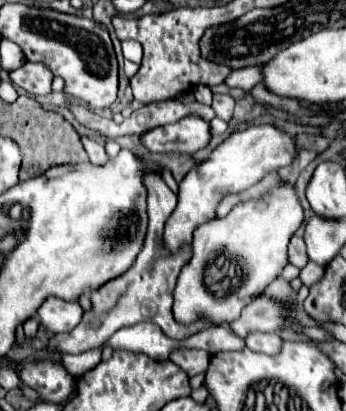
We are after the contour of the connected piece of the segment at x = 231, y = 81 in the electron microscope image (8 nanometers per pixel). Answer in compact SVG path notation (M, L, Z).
M258 66L256 68L240 68L240 70L232 70L226 80L226 86L230 88L242 88L242 90L250 90L252 86L258 84Z

